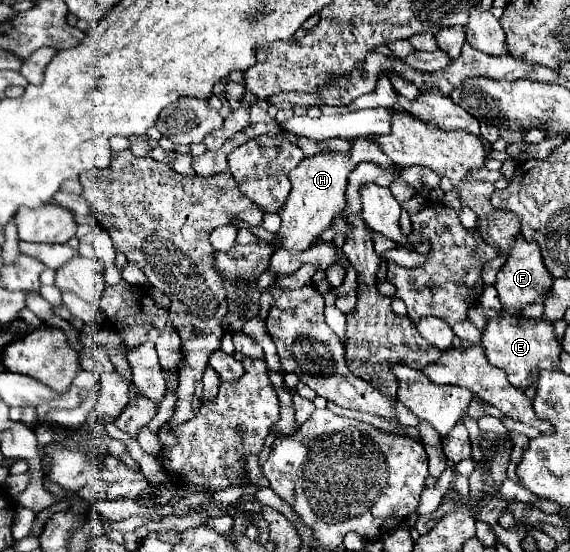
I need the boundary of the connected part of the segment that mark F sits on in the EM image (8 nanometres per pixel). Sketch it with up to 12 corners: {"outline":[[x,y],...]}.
{"outline":[[518,235],[496,289],[522,315],[552,289],[540,247]]}

